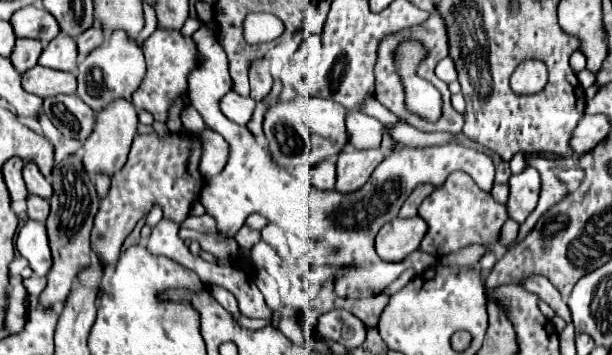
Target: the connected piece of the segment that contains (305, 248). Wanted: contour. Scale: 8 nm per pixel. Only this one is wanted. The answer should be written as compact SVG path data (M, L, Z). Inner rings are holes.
M202 23L202 27L192 35L196 49L200 53L200 65L190 73L188 77L188 97L192 107L202 115L204 123L212 129L218 131L228 143L230 143L230 159L224 167L224 171L212 179L208 179L204 183L204 191L200 193L200 203L206 207L206 213L212 215L216 219L218 231L226 237L234 237L236 231L244 225L246 217L250 213L260 213L268 221L268 225L262 229L262 239L272 245L280 256L280 266L276 266L270 274L282 275L282 297L294 298L294 304L309 305L309 298L318 294L322 285L330 279L337 277L348 277L354 279L354 283L358 283L364 291L376 295L380 293L386 285L390 285L394 279L398 279L398 275L406 269L414 269L416 273L426 271L428 267L432 267L434 263L438 263L438 259L434 255L428 255L424 251L416 251L414 255L410 255L404 261L398 263L386 263L382 261L376 251L374 251L374 237L380 231L382 223L386 223L388 219L394 219L402 207L402 203L406 201L406 197L416 189L416 185L420 183L430 183L430 185L440 185L444 183L444 179L452 173L452 171L464 171L468 173L478 187L482 187L484 191L490 191L492 181L494 181L494 163L486 153L480 153L476 149L468 149L462 147L458 143L448 143L442 147L424 147L424 149L414 149L414 147L406 147L406 145L396 145L386 157L384 161L374 169L370 181L354 191L352 195L340 195L336 191L318 191L312 185L304 185L300 181L294 179L294 172L298 168L302 171L302 166L312 167L314 165L292 165L292 167L278 167L268 149L268 141L264 134L258 137L254 136L246 127L240 127L236 123L232 123L228 117L222 115L220 107L218 107L218 99L222 99L230 89L232 89L232 79L228 73L228 59L226 59L226 51L220 47L216 35L208 29L206 23Z

